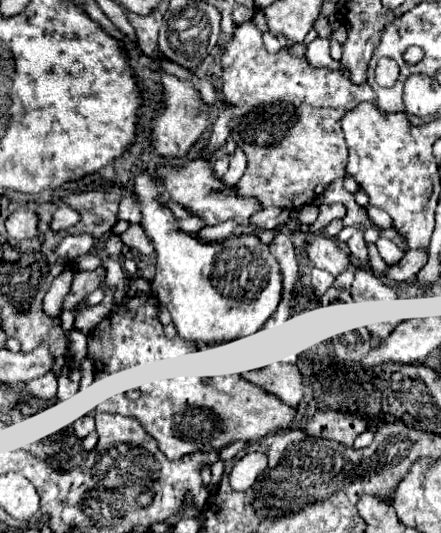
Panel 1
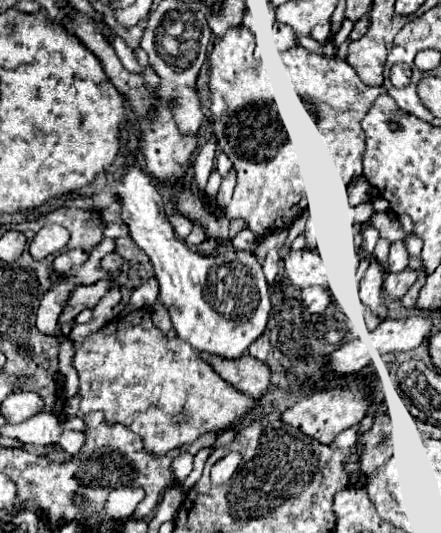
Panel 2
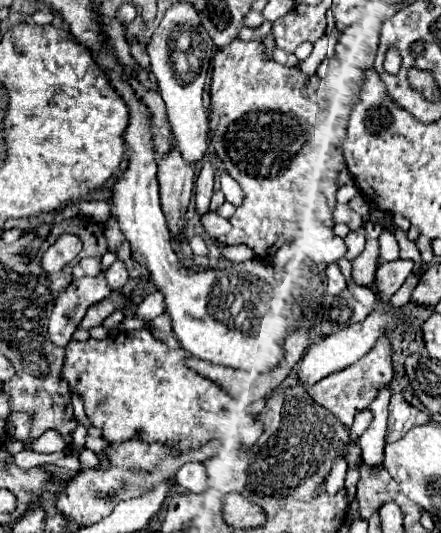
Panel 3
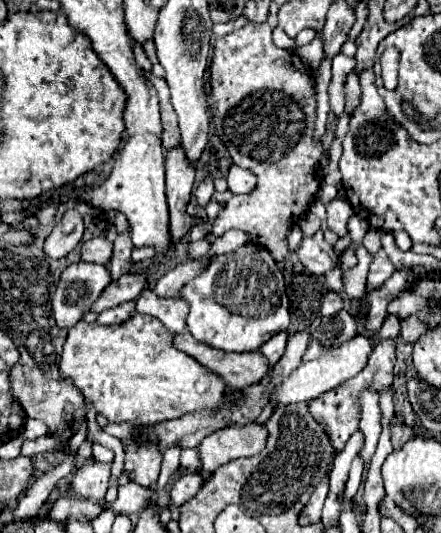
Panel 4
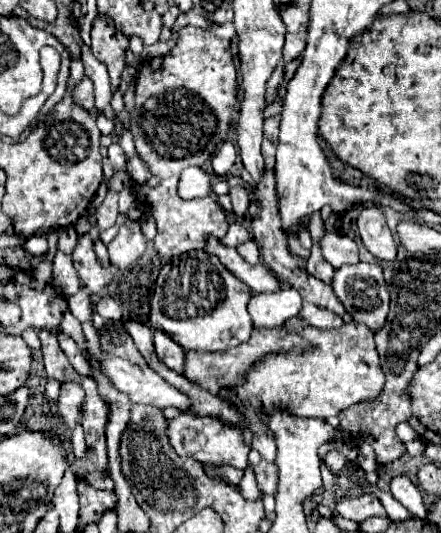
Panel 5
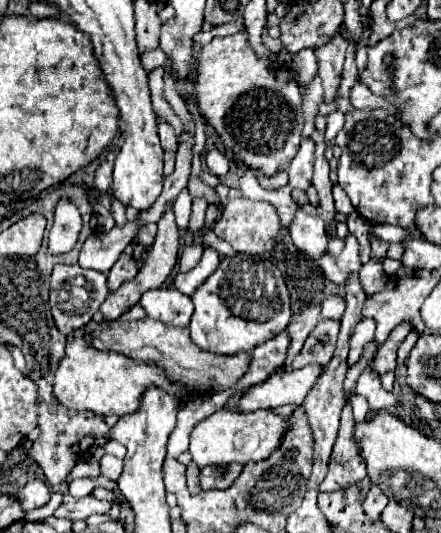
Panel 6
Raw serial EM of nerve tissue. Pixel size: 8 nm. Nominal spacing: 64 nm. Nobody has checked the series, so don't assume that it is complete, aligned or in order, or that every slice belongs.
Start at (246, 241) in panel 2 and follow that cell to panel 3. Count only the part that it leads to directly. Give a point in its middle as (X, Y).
(240, 254)

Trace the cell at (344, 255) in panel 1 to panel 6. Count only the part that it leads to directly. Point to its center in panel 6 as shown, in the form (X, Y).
(309, 234)

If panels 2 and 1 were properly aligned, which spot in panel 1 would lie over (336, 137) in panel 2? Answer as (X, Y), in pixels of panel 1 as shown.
(319, 136)

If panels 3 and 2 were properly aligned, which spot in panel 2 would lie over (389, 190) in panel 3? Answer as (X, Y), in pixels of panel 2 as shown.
(405, 200)

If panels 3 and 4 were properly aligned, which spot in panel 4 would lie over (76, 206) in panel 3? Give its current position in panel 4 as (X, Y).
(80, 189)

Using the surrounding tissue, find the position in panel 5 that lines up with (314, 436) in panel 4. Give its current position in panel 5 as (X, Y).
(126, 436)

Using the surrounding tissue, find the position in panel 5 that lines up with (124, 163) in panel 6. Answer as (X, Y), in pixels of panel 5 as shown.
(316, 163)

